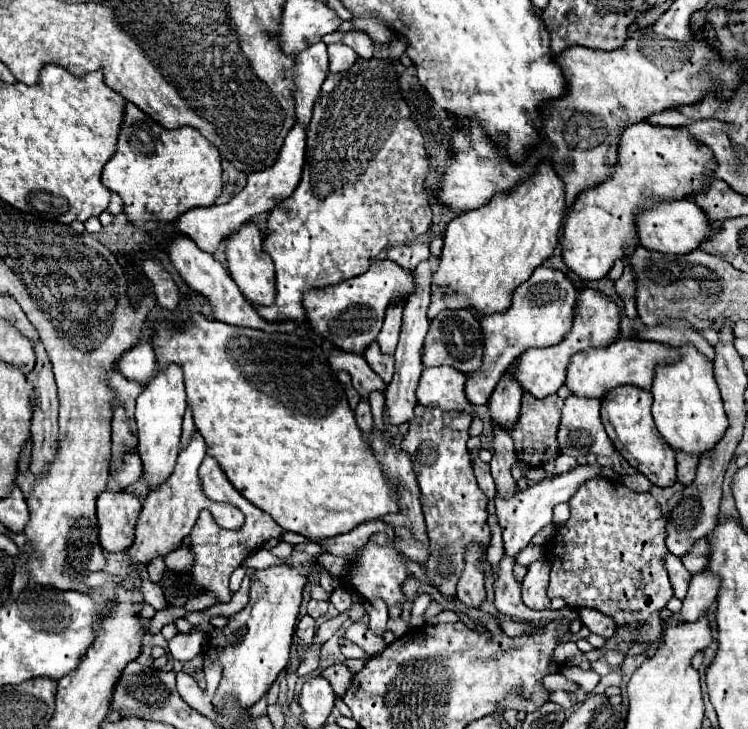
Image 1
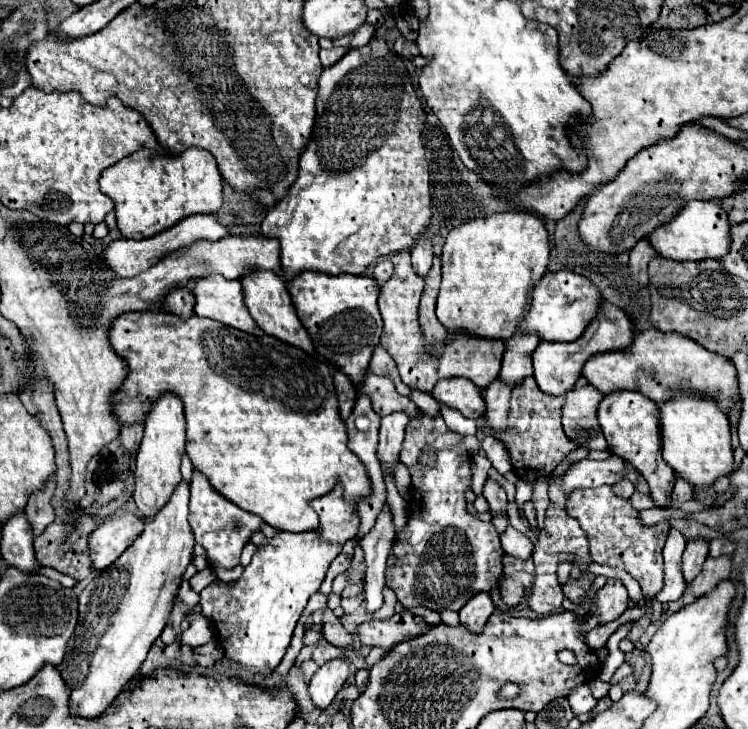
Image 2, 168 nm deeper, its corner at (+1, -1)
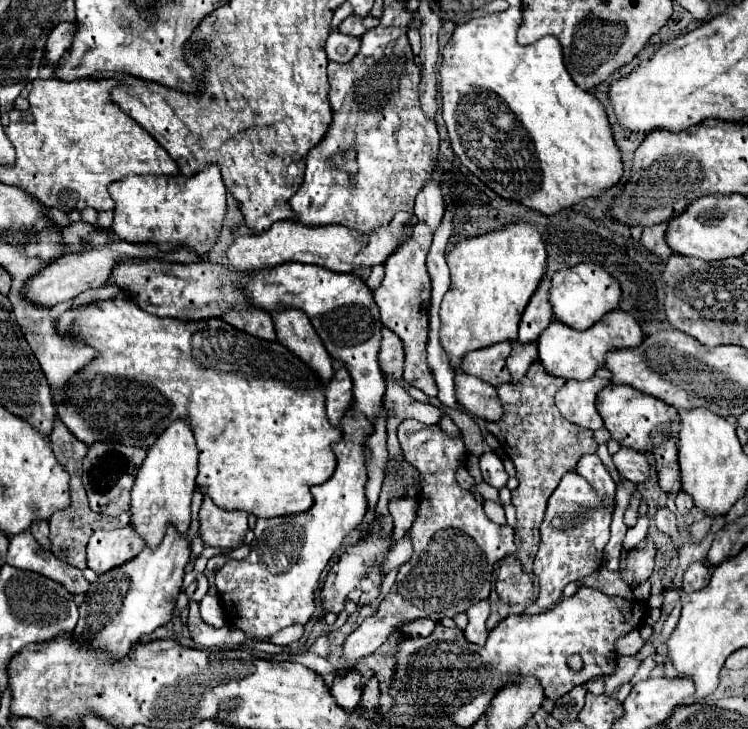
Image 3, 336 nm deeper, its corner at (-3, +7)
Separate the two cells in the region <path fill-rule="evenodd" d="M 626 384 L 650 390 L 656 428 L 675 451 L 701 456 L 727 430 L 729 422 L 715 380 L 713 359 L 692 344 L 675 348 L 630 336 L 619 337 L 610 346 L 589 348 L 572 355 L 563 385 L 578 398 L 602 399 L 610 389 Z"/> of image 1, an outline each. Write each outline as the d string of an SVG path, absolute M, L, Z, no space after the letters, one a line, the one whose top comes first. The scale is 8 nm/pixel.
M619 337L605 347L589 348L570 357L567 365L566 381L563 384L571 395L578 398L602 399L612 388L622 385L639 386L651 390L655 365L660 362L675 361L676 348L642 339Z
M682 344L676 347L675 361L660 362L655 365L650 393L653 395L651 412L658 432L662 438L670 443L673 450L688 453L697 453L701 456L706 453L722 437L729 425L723 407L718 383L715 380L713 359L708 358L692 344Z

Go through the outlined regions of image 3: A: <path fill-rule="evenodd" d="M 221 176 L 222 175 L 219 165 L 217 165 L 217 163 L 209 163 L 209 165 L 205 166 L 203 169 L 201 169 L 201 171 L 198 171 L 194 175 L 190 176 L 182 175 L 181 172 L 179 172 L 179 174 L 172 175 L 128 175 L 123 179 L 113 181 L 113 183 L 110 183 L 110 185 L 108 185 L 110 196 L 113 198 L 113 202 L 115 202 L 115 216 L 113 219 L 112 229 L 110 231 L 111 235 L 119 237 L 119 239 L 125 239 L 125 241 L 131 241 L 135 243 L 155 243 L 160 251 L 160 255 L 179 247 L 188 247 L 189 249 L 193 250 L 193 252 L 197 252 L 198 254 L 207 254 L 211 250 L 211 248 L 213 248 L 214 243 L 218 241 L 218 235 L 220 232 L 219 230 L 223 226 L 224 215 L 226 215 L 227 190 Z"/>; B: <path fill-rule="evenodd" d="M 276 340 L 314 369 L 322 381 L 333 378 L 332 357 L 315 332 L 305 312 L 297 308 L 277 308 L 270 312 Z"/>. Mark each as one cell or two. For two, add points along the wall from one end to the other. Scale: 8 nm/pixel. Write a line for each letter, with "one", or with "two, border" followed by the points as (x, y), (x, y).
A: one
B: one

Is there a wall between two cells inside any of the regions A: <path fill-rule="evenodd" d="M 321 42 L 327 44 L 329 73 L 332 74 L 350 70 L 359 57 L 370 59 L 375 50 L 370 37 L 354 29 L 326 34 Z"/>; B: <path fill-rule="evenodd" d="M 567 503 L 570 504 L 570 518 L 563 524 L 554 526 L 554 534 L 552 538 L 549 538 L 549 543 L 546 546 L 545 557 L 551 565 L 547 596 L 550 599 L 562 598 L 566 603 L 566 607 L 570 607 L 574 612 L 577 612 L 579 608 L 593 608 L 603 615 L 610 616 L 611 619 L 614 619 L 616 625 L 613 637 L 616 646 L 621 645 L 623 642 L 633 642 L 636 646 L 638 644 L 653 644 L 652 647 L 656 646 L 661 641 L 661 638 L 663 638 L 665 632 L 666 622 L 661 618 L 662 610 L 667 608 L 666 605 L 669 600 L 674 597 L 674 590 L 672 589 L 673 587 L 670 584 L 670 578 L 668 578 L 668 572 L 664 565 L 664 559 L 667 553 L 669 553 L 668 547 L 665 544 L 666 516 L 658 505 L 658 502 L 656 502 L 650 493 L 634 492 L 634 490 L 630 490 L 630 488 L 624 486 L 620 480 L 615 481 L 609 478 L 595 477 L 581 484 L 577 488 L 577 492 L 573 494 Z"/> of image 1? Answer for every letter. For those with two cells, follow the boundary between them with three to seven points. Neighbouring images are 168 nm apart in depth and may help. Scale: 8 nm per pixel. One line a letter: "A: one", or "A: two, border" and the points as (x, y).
A: two, border (327, 45), (332, 42), (349, 45), (358, 57)
B: one

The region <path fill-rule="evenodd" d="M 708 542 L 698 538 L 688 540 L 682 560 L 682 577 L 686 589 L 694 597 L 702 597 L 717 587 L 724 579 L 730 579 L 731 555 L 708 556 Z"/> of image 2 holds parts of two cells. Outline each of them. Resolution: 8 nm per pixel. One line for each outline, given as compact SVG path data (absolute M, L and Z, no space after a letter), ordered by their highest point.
M704 539L688 540L682 556L682 577L686 586L689 586L701 573L708 554L708 542Z
M720 555L720 557L708 556L703 565L701 573L686 589L694 595L694 597L702 597L705 593L709 593L717 587L724 579L730 579L732 571L731 555Z

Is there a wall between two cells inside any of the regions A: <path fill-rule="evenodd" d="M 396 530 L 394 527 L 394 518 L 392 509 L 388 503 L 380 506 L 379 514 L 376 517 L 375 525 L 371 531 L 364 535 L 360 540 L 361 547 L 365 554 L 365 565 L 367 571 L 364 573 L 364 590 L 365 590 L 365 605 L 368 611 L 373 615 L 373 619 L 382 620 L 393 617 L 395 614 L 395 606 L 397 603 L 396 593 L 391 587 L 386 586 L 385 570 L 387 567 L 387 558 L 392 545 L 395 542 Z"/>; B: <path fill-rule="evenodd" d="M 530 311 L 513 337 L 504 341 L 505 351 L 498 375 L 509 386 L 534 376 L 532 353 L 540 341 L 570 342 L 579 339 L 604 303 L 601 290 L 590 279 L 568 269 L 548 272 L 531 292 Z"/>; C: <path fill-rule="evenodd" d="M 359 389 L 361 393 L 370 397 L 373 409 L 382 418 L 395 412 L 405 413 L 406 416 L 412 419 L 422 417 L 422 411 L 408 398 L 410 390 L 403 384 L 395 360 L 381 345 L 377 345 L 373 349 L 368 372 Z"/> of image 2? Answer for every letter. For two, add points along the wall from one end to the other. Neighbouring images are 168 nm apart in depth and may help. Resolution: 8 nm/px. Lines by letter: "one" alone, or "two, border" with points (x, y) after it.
A: two, border (385, 586), (381, 590), (381, 606), (371, 613)
B: two, border (517, 332), (535, 332), (542, 339)
C: two, border (368, 372), (386, 376), (394, 384), (398, 392), (407, 396)

